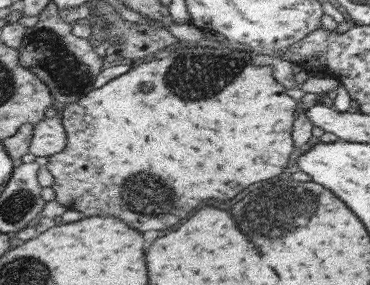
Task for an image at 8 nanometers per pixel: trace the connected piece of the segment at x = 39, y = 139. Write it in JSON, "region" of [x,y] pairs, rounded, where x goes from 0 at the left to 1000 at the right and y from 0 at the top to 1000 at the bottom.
{"region":[[[124,414],[95,439],[81,537],[95,551],[157,544],[176,526],[181,502],[181,460],[168,418]]]}

